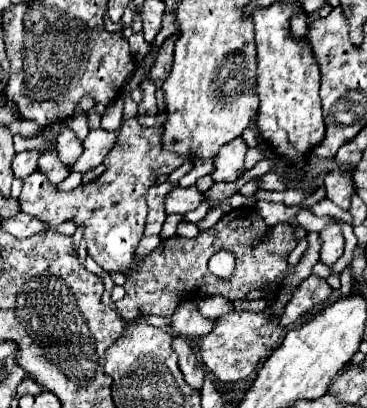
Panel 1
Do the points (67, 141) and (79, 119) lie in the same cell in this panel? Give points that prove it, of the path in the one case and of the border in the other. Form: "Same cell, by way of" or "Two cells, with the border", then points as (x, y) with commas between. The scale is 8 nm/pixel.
Two cells, with the border (64, 123), (67, 125), (67, 127), (69, 127), (69, 129), (72, 129), (72, 131), (74, 131), (78, 139), (83, 141)

